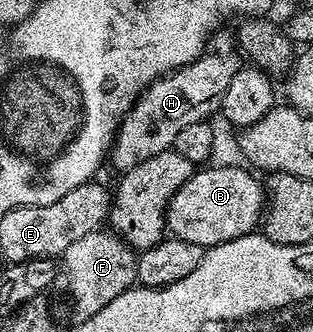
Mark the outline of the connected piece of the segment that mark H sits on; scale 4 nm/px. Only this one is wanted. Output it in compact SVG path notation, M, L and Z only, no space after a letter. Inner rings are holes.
M231 43L209 50L179 70L156 80L125 112L109 150L109 162L125 171L158 153L171 150L174 138L189 125L209 120L219 110L226 88L244 66L243 54Z

